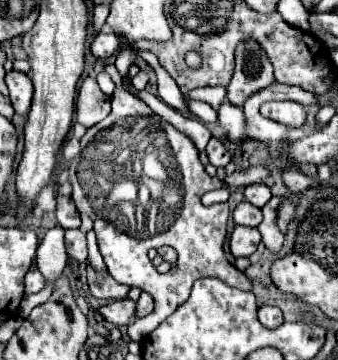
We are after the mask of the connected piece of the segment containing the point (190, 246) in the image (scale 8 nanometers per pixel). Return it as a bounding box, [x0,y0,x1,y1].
[68,64,250,342]

